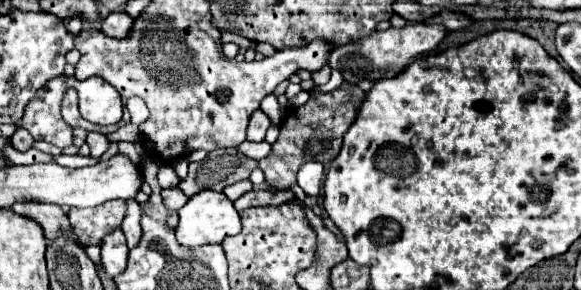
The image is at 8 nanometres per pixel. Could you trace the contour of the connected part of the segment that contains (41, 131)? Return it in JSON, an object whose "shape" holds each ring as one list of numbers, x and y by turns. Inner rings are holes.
{"shape":[[66,76,46,82,46,86,38,90,34,100,26,106,26,114,16,126,28,130,34,140,44,140,58,148,72,146,72,126,68,126,60,116,60,102,66,88]]}

